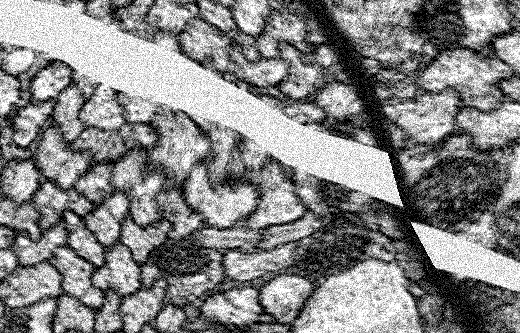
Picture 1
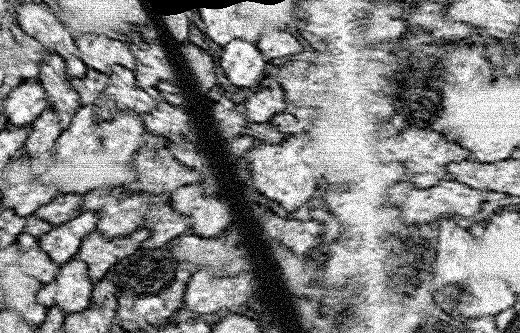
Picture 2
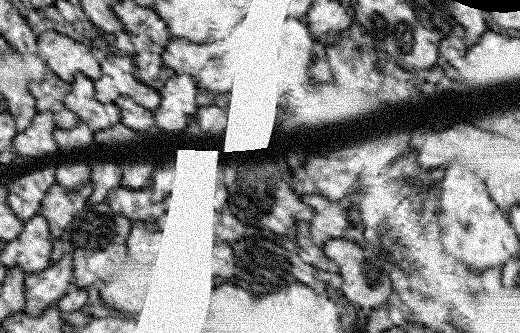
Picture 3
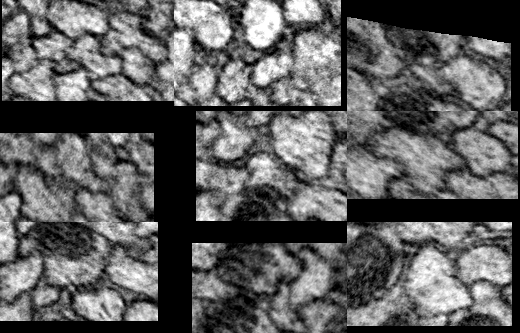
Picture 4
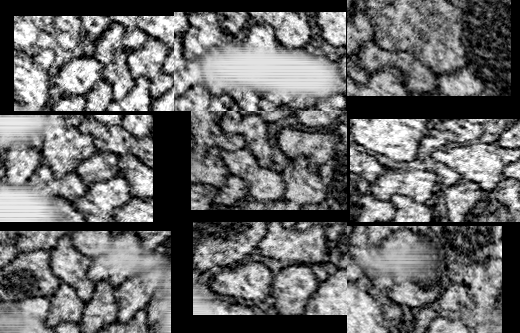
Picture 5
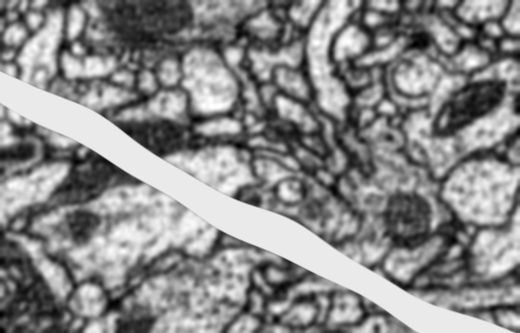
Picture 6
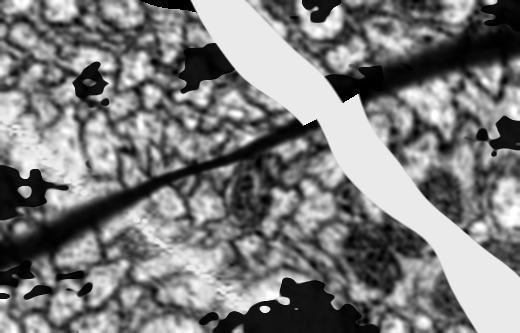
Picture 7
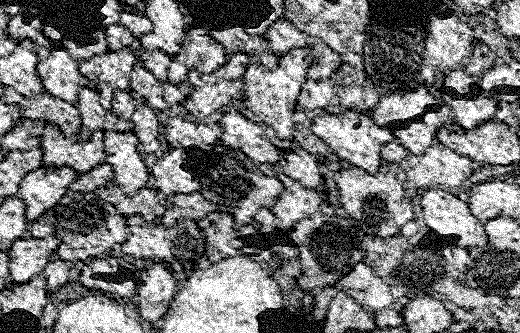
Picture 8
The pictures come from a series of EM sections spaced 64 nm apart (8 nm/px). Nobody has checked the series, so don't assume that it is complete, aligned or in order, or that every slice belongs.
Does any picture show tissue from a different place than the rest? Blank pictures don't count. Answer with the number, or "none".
6

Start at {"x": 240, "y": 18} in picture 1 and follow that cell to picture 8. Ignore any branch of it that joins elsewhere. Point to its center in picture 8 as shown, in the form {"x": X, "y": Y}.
{"x": 170, "y": 26}

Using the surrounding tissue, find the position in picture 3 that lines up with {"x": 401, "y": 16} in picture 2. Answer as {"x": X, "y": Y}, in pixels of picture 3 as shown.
{"x": 432, "y": 43}

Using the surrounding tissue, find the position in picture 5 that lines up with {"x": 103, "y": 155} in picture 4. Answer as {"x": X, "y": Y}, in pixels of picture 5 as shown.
{"x": 226, "y": 117}

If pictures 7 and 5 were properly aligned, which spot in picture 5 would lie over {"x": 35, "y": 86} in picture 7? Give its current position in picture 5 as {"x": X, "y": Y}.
{"x": 116, "y": 54}

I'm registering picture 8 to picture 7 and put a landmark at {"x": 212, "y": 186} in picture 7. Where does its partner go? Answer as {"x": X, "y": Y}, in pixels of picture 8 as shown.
{"x": 180, "y": 157}

